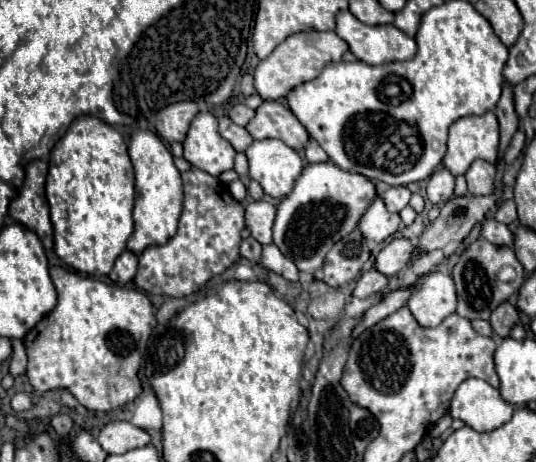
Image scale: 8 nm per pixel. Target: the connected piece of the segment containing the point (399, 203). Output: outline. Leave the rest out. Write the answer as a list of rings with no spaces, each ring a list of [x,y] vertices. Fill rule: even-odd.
[[[389,187],[385,193],[381,193],[381,199],[391,213],[399,213],[411,199],[411,191],[407,187]]]

